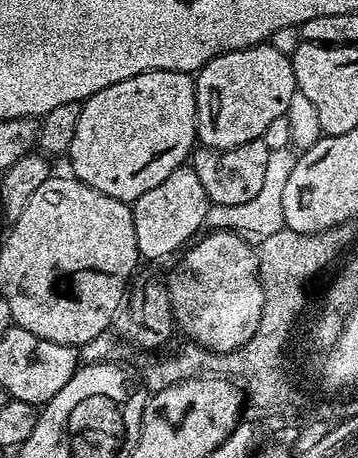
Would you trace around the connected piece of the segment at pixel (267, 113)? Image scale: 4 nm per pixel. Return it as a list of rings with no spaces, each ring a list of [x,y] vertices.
[[[270,43],[253,44],[250,48],[241,48],[228,54],[220,54],[199,68],[194,81],[196,90],[196,122],[198,123],[197,143],[204,148],[228,150],[244,146],[253,140],[261,140],[264,130],[276,118],[287,115],[290,103],[298,92],[298,83],[291,57],[280,54]]]

